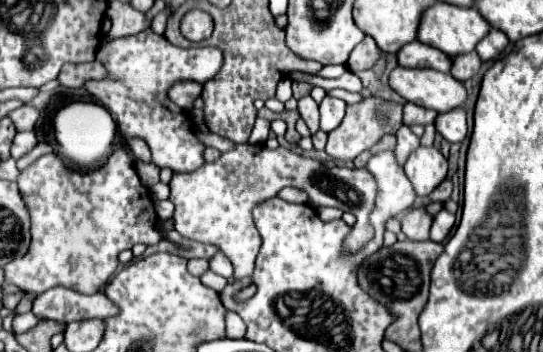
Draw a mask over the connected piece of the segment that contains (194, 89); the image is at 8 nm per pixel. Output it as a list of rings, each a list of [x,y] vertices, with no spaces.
[[[184,81],[184,83],[176,83],[176,87],[172,87],[170,89],[170,99],[176,103],[176,105],[180,105],[182,109],[186,109],[186,111],[190,111],[192,109],[192,105],[194,105],[194,101],[196,101],[196,97],[202,93],[202,85],[198,85],[198,83],[194,83],[194,81]]]

